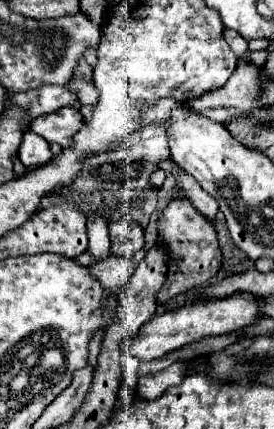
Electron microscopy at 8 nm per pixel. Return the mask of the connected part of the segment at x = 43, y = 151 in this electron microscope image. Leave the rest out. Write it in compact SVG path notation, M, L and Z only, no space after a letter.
M28 130L22 136L22 144L18 148L18 158L26 168L36 168L36 166L46 164L52 158L52 152L44 138L40 138L36 132Z

